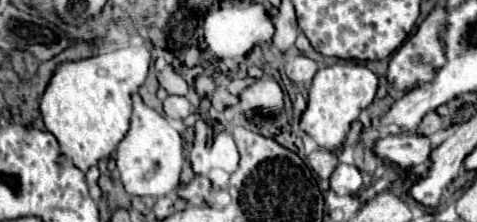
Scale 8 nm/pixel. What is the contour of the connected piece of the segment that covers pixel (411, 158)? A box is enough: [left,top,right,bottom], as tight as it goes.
[374,131,434,169]

